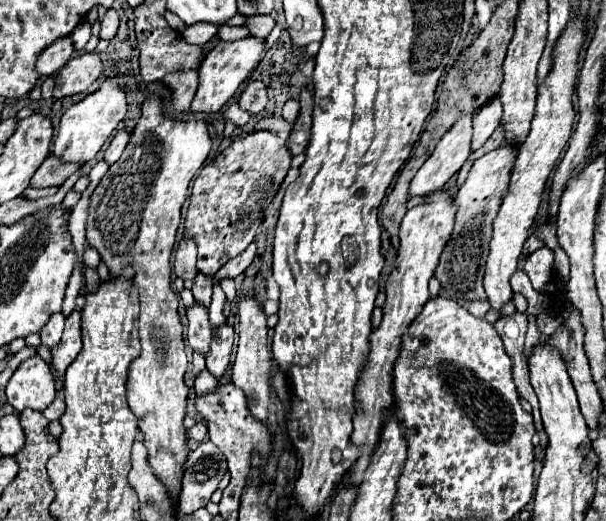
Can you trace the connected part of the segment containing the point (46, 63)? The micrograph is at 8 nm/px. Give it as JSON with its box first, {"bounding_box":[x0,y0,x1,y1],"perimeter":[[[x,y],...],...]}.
{"bounding_box":[35,37,73,75],"perimeter":[[[59,37],[55,39],[51,45],[47,45],[39,55],[37,55],[37,61],[35,61],[35,71],[39,75],[53,75],[55,71],[59,71],[67,61],[69,57],[73,55],[73,43],[71,43],[71,37]]]}

